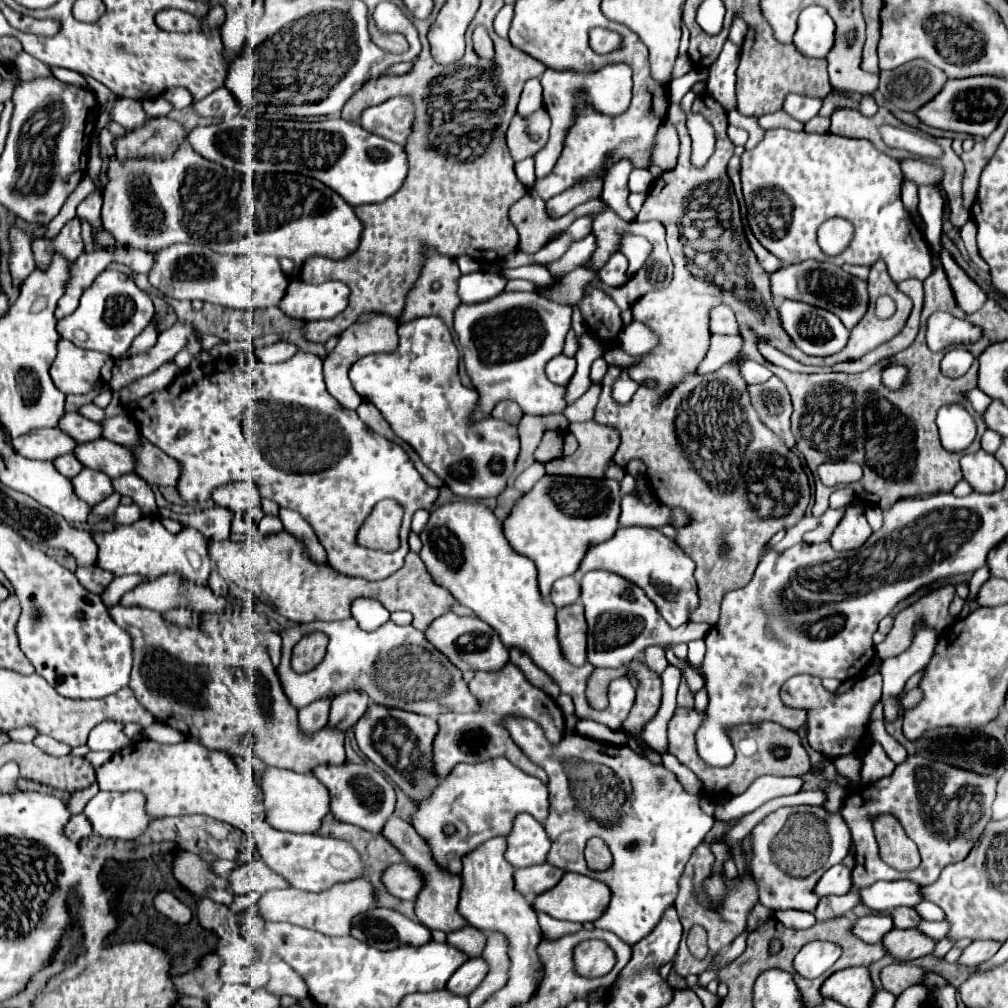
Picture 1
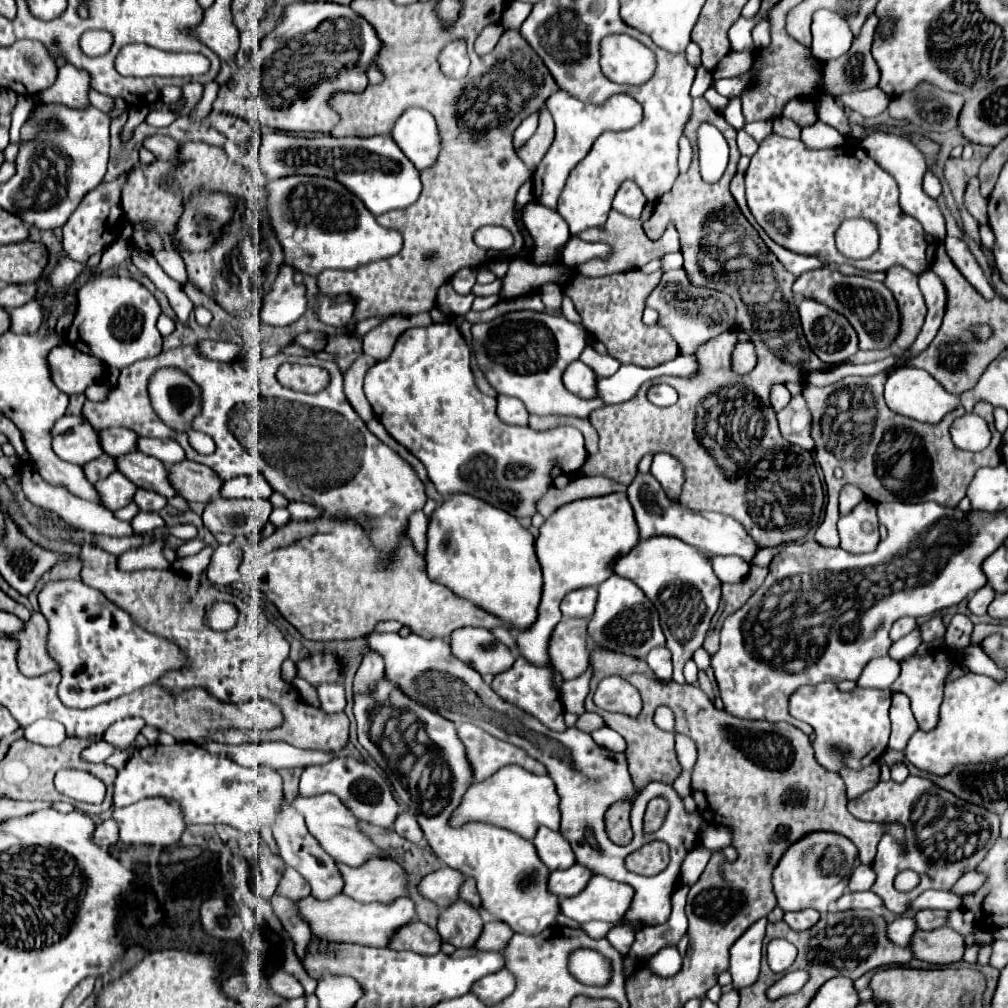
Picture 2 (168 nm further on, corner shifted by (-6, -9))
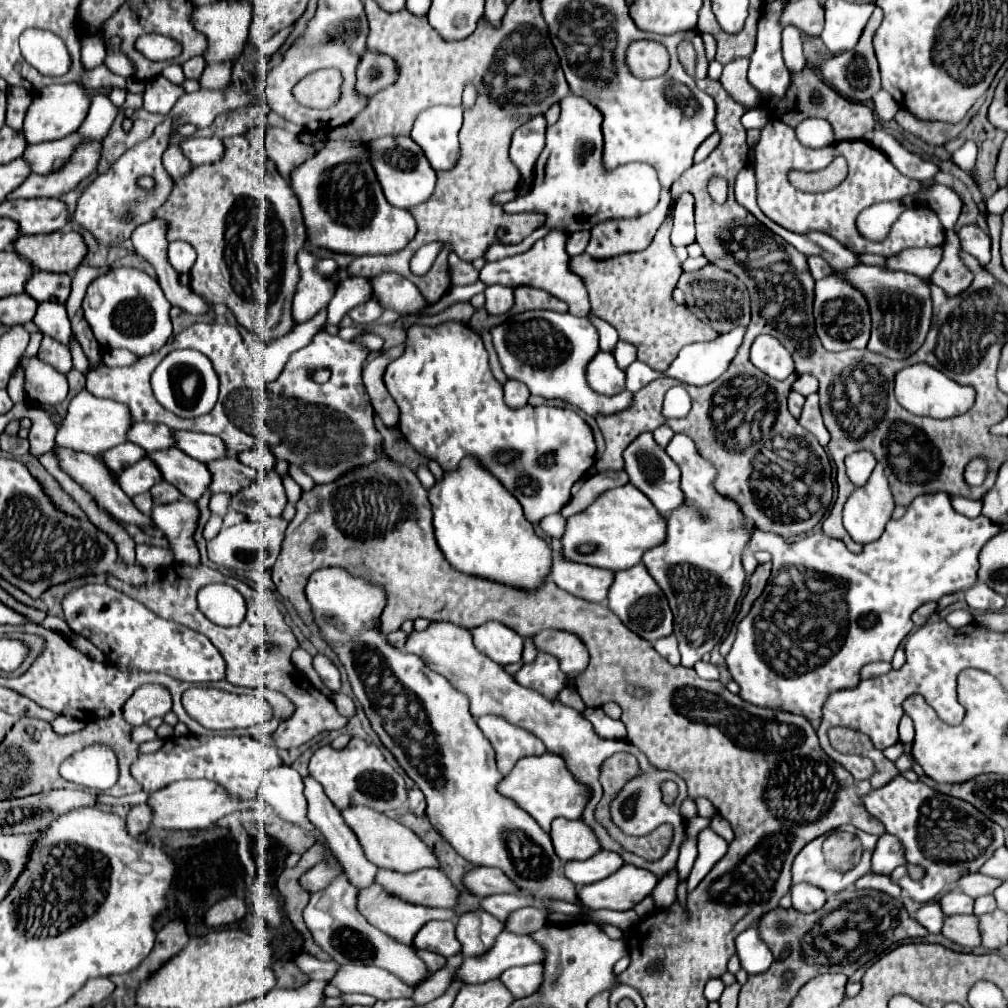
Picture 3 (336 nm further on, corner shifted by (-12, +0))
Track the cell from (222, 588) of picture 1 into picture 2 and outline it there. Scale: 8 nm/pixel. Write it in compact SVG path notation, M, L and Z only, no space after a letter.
M235 538L233 544L219 544L217 550L213 552L213 558L211 558L211 566L207 570L207 578L213 586L231 586L237 578L239 578L239 554L237 554L237 548L239 548L239 542L241 538Z

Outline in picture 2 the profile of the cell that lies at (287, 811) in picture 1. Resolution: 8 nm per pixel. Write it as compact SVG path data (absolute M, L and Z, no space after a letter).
M299 794L291 804L293 804L293 808L297 808L297 812L303 814L311 836L315 840L319 840L321 848L325 848L325 852L329 852L329 856L333 856L333 860L349 864L349 866L357 866L357 864L363 864L369 856L383 856L383 852L367 836L363 836L359 832L357 818L349 812L349 808L337 796L333 796L333 794L301 796Z

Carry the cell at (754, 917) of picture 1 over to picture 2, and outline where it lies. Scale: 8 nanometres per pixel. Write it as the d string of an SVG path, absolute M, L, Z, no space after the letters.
M767 918L757 920L741 936L741 940L737 940L731 948L731 968L729 968L729 972L733 976L733 988L735 990L751 986L757 980L765 926L767 926Z

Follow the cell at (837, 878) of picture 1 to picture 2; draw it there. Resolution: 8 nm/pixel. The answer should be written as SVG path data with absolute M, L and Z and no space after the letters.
M857 866L853 870L853 874L849 876L849 884L847 890L849 892L865 892L871 888L871 884L875 882L875 872L871 870L871 866Z

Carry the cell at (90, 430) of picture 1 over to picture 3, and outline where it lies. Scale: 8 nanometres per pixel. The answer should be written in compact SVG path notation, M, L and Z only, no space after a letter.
M133 423L127 437L129 441L139 443L139 447L143 447L147 453L175 447L173 429L159 423Z

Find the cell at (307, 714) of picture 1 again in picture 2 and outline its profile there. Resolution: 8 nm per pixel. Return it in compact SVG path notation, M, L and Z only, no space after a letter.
M323 684L317 688L317 696L319 696L319 710L323 710L325 714L337 714L343 712L345 708L345 690L341 684Z

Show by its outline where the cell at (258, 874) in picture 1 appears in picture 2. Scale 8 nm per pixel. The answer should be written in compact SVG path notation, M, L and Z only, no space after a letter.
M287 868L283 878L277 884L277 894L285 896L285 898L291 898L291 900L299 900L299 898L309 896L311 888L309 888L307 880L297 870Z

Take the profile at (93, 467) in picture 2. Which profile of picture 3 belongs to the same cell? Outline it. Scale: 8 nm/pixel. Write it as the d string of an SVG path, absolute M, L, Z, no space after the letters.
M123 443L119 447L113 447L113 449L105 451L103 453L103 459L105 459L105 463L107 463L109 469L113 469L113 471L119 473L125 467L129 467L129 465L137 463L139 459L143 459L145 455L147 453L143 451L143 447L139 447L135 443Z

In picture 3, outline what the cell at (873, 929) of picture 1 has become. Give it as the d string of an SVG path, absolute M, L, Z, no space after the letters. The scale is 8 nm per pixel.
M931 901L931 903L923 905L923 907L917 911L915 919L917 919L929 933L941 933L941 929L943 929L943 919L945 919L945 917L943 917L943 911L941 911L939 903L937 903L937 901Z

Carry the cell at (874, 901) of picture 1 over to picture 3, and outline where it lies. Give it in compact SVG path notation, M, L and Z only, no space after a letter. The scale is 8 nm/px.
M969 873L959 879L957 887L971 897L981 897L981 895L991 895L995 891L995 887L999 887L999 883L1003 883L1003 881L987 877L983 873Z

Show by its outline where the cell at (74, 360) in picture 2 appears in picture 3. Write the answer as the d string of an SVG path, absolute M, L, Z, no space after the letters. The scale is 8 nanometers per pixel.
M47 335L41 339L37 359L41 359L43 363L49 363L51 367L55 367L61 373L67 373L73 367L69 349L63 343L59 343L59 341L55 341L55 339L47 337Z

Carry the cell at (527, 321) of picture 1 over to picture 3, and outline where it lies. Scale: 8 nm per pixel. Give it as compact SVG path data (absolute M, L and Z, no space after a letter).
M527 311L493 327L491 335L505 375L509 379L523 381L533 395L541 395L545 399L563 399L591 417L607 417L627 409L633 403L631 391L607 397L589 387L585 369L587 363L599 353L599 335L589 319L555 311Z

